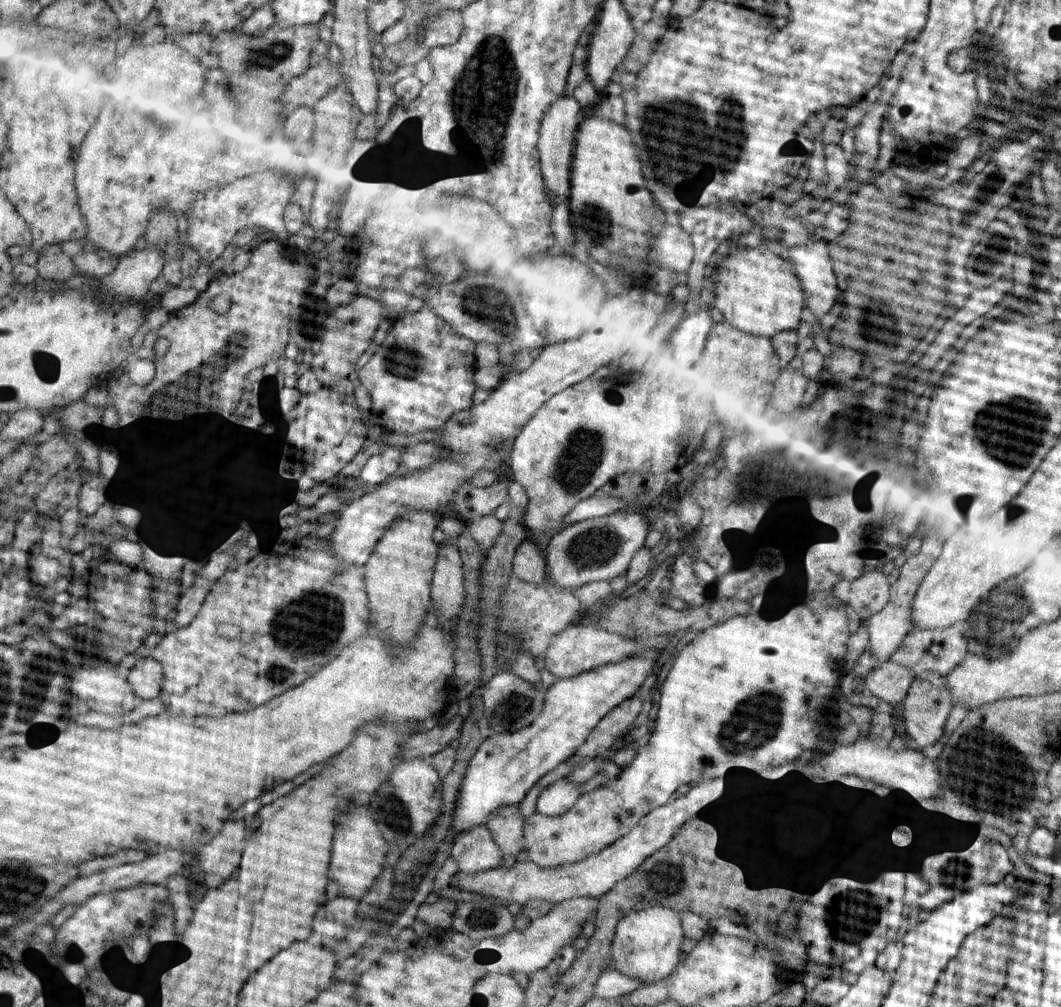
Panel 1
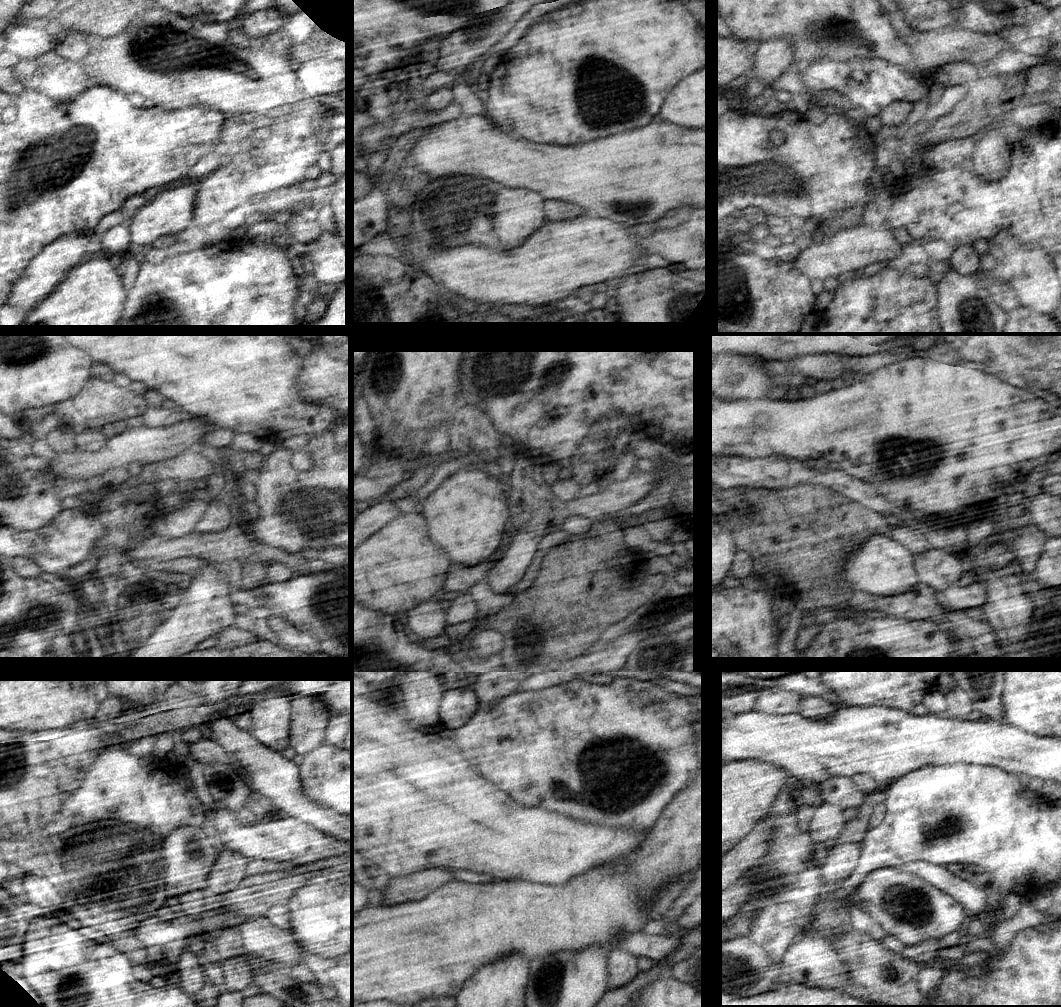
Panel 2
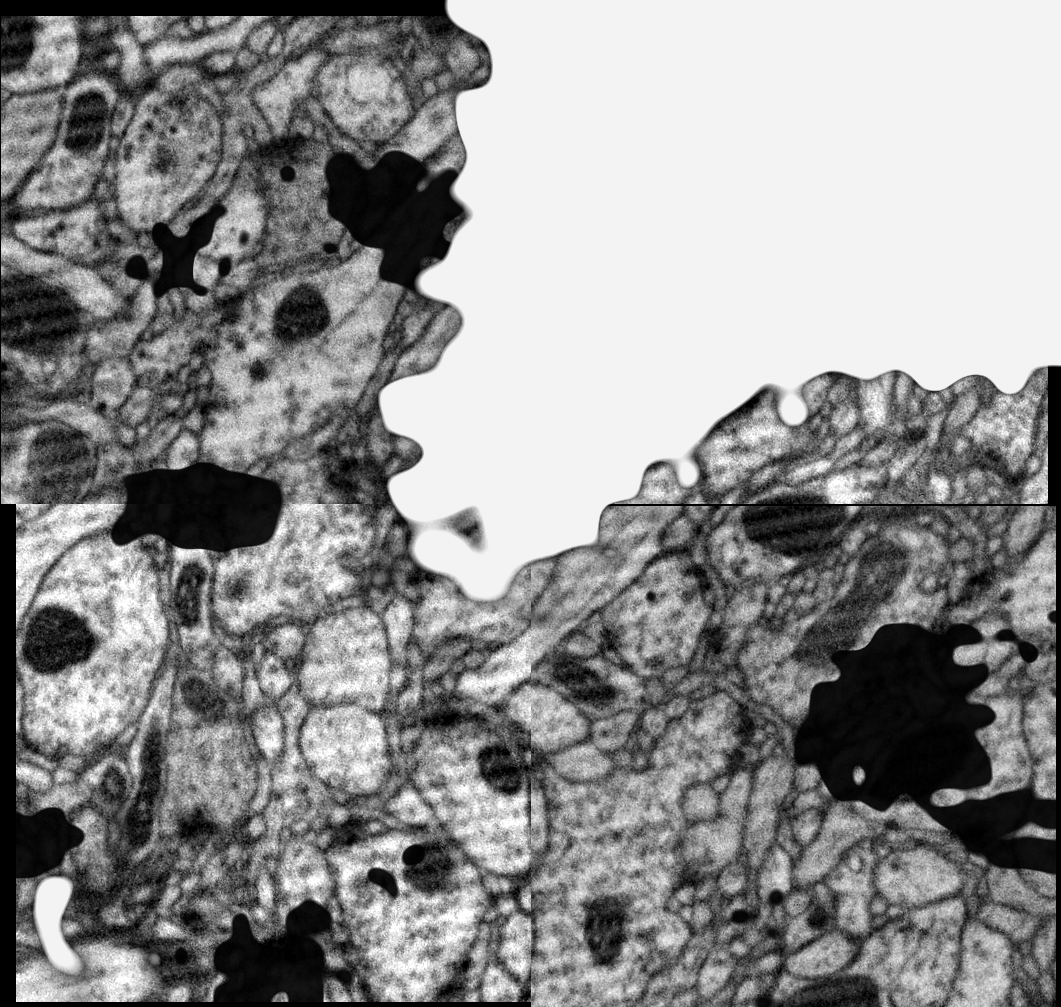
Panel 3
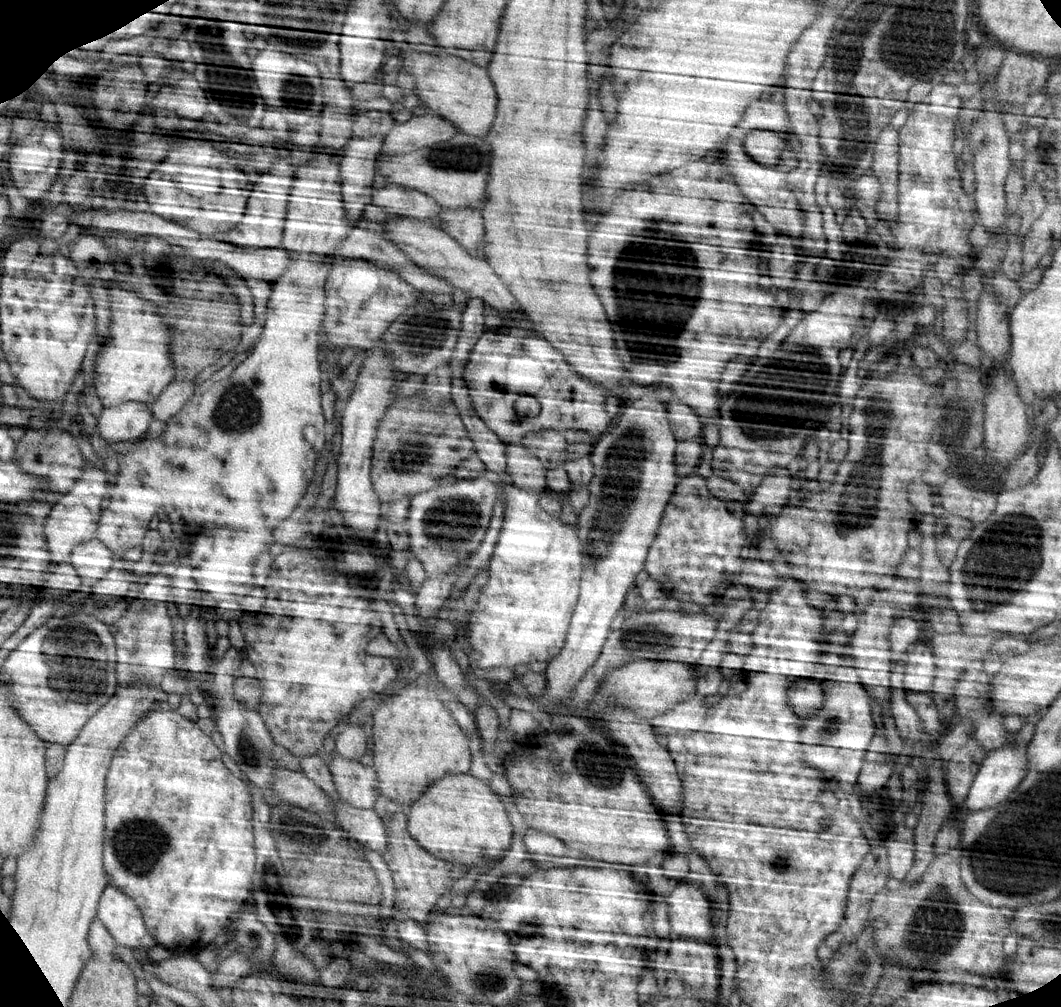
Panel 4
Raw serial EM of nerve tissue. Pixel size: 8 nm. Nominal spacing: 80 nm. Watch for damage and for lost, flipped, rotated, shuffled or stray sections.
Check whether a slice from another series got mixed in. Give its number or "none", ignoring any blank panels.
none

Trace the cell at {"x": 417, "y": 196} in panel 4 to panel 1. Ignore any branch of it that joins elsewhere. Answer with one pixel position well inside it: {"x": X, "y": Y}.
{"x": 474, "y": 851}

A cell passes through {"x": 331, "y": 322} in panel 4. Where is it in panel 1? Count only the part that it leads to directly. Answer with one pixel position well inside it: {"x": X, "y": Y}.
{"x": 559, "y": 797}

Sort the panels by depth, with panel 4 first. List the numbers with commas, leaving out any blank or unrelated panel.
4, 3, 2, 1

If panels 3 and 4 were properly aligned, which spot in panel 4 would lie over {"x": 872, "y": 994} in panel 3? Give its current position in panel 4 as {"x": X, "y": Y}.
{"x": 1053, "y": 798}

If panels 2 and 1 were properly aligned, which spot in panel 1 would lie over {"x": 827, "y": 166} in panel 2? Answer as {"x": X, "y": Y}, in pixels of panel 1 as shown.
{"x": 279, "y": 294}

